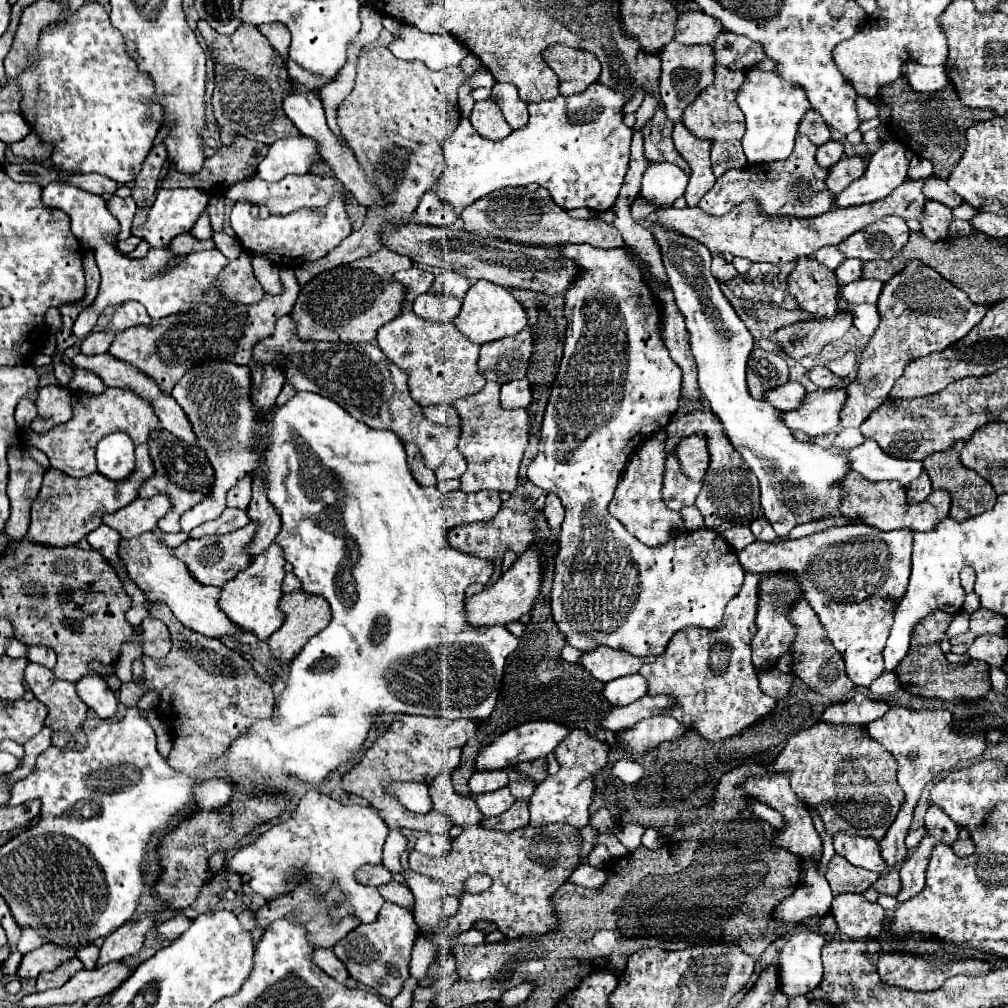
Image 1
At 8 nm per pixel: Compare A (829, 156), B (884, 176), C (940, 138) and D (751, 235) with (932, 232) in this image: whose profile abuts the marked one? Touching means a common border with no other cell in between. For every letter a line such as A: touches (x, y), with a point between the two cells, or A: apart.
A: apart
B: apart
C: apart
D: touches (922, 209)

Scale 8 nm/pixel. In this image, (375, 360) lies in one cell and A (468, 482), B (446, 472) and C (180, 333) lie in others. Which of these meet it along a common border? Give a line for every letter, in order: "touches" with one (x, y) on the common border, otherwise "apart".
A: touches (459, 437)
B: touches (445, 457)
C: touches (267, 336)

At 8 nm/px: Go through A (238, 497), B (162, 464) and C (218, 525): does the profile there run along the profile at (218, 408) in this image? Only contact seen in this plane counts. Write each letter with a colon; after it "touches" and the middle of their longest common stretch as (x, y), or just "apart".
A: touches (233, 486)
B: touches (210, 490)
C: touches (207, 521)

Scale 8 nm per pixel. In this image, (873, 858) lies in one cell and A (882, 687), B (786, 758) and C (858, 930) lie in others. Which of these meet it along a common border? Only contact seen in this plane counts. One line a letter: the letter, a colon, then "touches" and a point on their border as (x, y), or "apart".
A: apart
B: touches (857, 835)
C: apart

